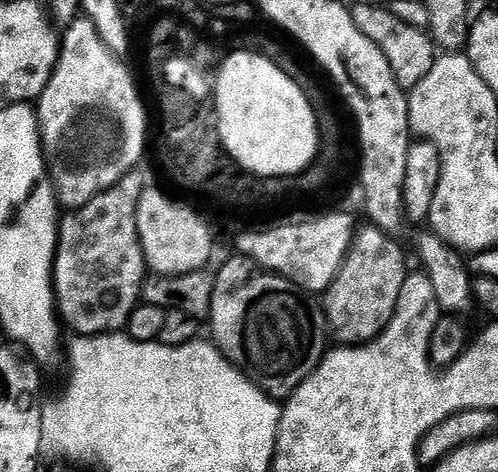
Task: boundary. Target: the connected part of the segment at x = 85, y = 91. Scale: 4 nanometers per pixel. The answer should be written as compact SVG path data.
M85 18L72 21L70 25L61 33L60 51L58 54L58 69L52 74L48 86L36 100L36 111L38 114L38 130L42 134L42 150L46 154L46 166L50 170L50 179L54 182L54 190L58 194L58 203L63 209L73 210L82 208L96 194L108 190L120 178L124 178L129 172L135 171L139 167L138 163L142 160L142 155L146 152L146 108L142 105L142 100L138 97L138 88L134 85L134 80L130 77L130 72L125 68L123 61L104 46L100 34L96 34L96 26Z

